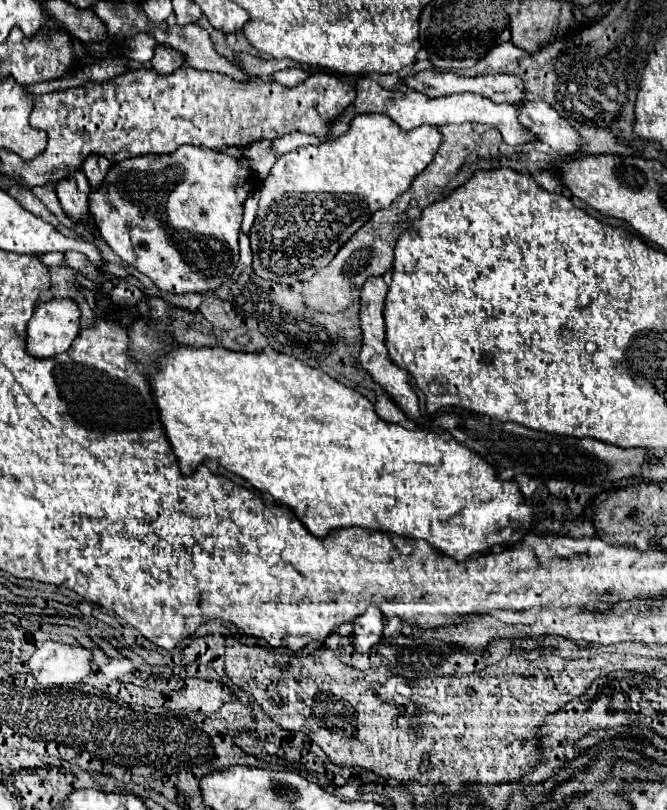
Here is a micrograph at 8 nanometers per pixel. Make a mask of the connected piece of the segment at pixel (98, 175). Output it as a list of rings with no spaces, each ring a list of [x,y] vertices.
[[[88,157],[84,165],[84,175],[88,177],[88,183],[92,189],[100,189],[104,183],[106,173],[110,171],[110,161],[106,157]]]

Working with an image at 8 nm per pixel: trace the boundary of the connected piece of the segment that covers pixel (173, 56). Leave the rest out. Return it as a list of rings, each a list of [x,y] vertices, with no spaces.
[[[156,45],[154,57],[150,59],[150,65],[152,65],[154,71],[168,75],[168,73],[174,73],[178,67],[182,67],[184,61],[186,59],[178,49],[172,49],[172,47],[166,47],[166,45]]]

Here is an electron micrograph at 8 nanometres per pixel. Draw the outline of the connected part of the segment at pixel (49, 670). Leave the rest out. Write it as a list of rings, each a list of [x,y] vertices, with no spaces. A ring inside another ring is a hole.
[[[46,641],[28,661],[30,675],[42,687],[74,685],[90,673],[92,651],[80,645],[62,645]]]

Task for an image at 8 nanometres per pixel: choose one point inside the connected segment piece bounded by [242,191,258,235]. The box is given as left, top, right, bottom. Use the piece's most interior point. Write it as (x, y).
(250, 208)

